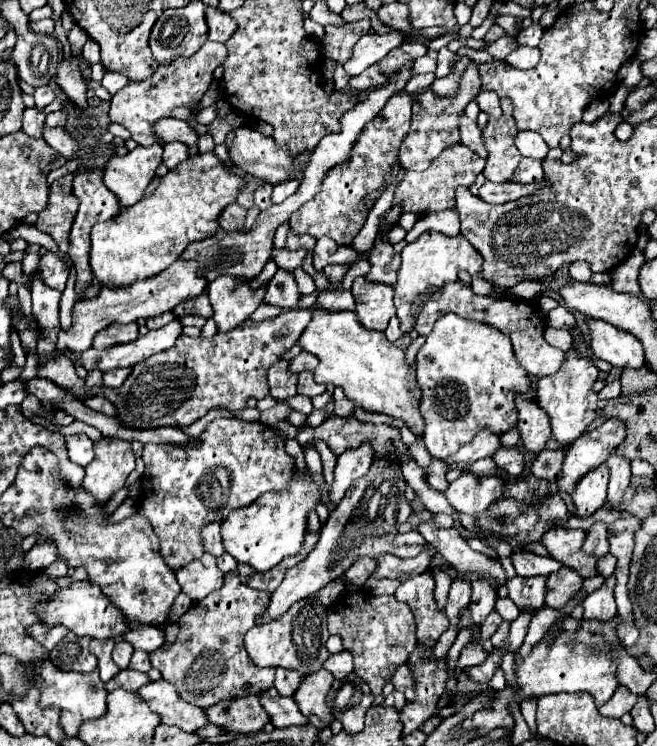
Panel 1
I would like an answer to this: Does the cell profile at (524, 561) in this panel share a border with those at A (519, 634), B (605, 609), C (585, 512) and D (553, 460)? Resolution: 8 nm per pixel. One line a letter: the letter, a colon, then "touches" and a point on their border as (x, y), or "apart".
A: apart
B: apart
C: apart
D: apart

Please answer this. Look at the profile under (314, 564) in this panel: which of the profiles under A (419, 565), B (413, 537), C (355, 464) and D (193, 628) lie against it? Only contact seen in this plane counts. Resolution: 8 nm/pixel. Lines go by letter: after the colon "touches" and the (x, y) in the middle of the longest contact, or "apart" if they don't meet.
A: touches (399, 556)
B: touches (405, 544)
C: touches (352, 484)
D: touches (266, 608)

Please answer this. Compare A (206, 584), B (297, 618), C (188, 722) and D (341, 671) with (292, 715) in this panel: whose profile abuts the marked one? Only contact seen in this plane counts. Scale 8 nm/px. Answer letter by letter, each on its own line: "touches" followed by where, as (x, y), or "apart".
A: apart
B: apart
C: apart
D: apart

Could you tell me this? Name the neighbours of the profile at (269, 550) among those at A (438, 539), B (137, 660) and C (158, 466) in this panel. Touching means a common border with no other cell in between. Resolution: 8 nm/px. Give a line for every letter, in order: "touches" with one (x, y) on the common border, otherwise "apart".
A: apart
B: apart
C: touches (260, 496)

